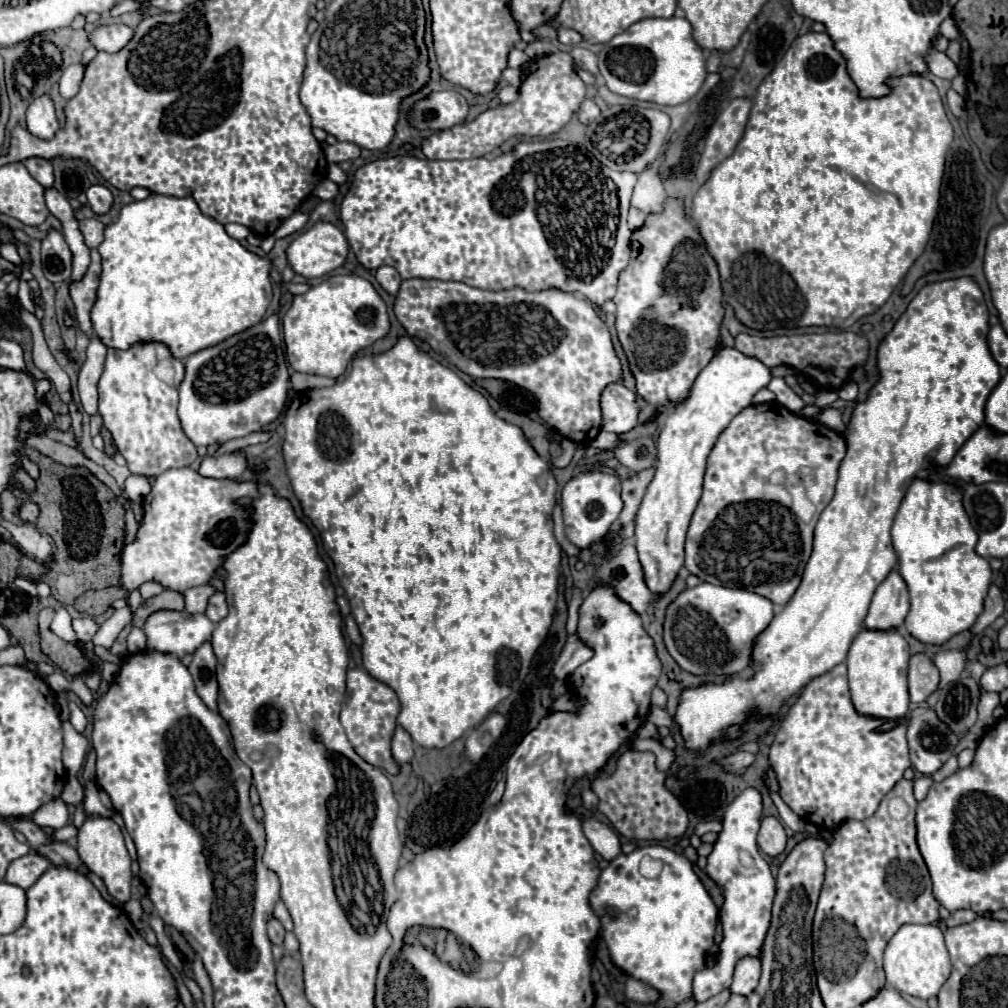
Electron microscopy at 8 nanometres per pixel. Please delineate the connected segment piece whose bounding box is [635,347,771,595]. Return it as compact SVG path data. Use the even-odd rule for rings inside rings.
M721 347L715 357L709 361L709 365L697 375L689 397L679 403L677 407L673 407L673 411L667 413L665 425L659 433L659 441L657 441L657 465L655 465L655 477L647 487L647 493L641 501L641 507L637 511L635 517L635 537L637 537L637 551L639 551L639 561L643 565L645 571L645 581L649 585L649 589L655 595L665 593L673 579L677 577L677 571L683 567L683 545L685 545L685 533L691 521L691 515L697 507L697 501L701 497L701 485L703 485L703 473L705 473L705 463L707 457L719 437L719 433L729 425L729 421L743 411L745 407L749 407L753 403L753 397L759 389L767 387L771 381L771 367L763 365L759 359L755 357L747 357L743 353L739 353L735 347Z

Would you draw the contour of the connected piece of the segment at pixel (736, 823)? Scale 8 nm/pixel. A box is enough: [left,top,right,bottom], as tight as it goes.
[691,789,775,1003]

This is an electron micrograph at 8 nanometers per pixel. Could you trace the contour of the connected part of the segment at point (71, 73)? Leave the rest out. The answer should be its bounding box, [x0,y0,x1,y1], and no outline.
[59,65,85,101]

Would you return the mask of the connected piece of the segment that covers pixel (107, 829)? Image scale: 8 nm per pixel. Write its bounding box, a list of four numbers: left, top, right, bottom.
[77,815,131,903]

